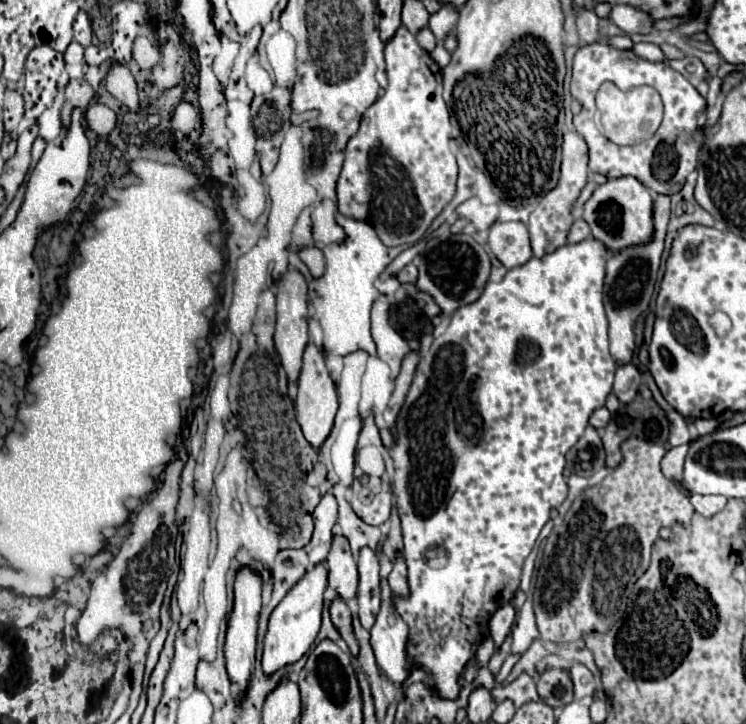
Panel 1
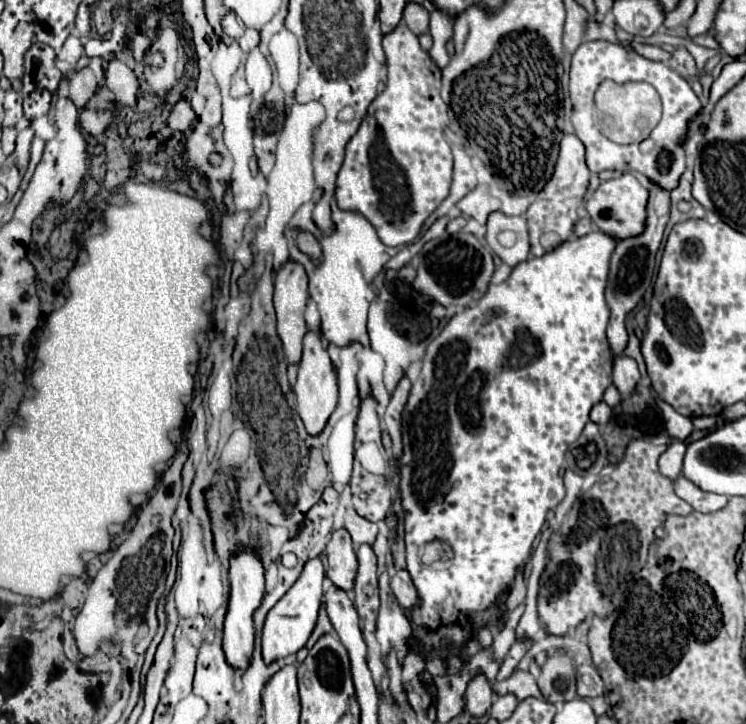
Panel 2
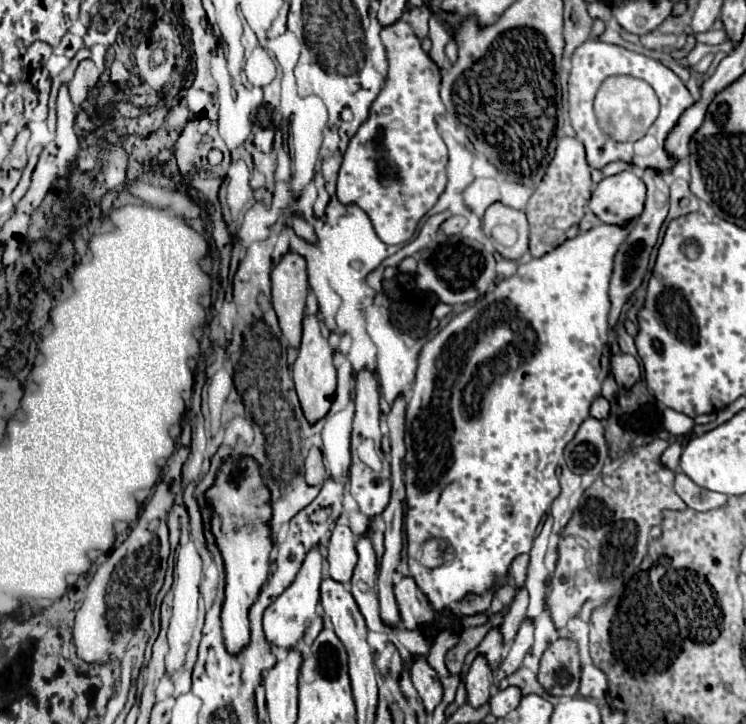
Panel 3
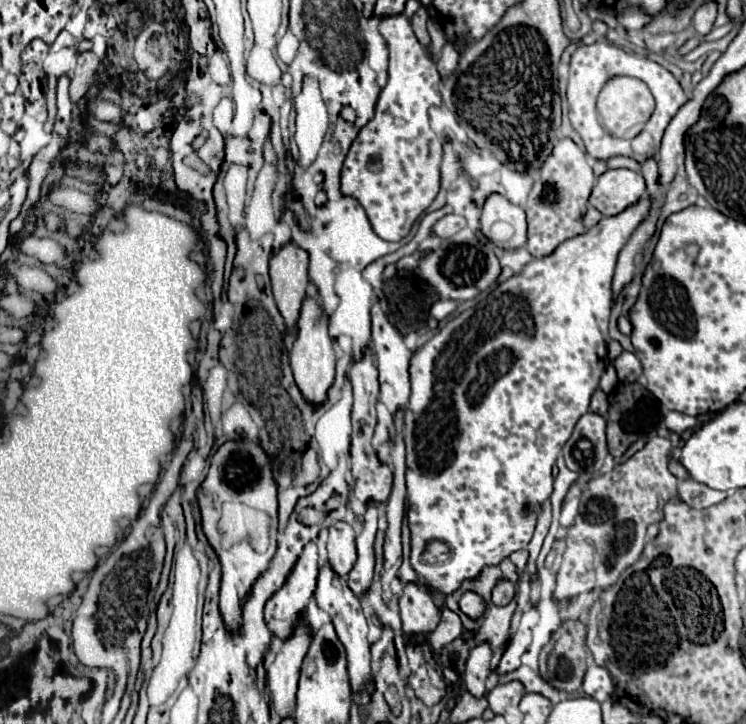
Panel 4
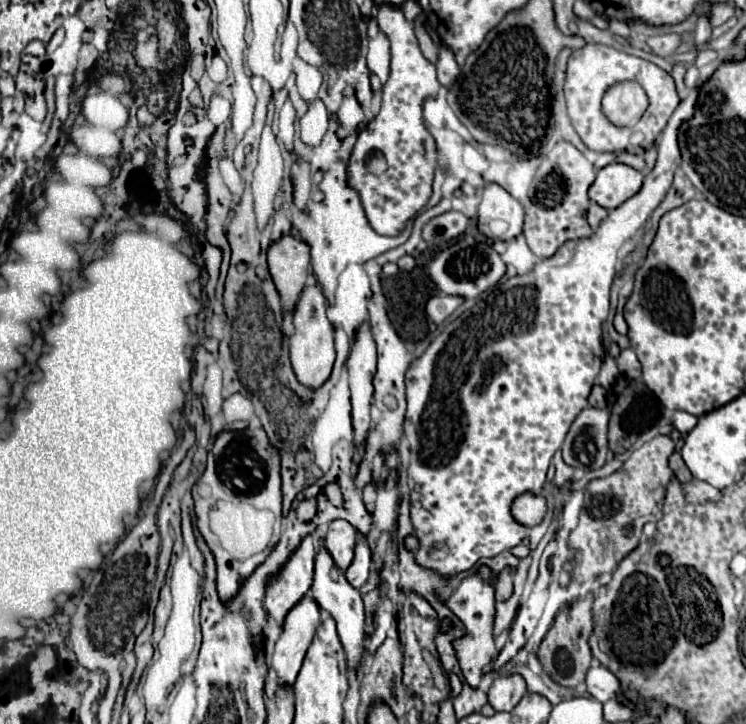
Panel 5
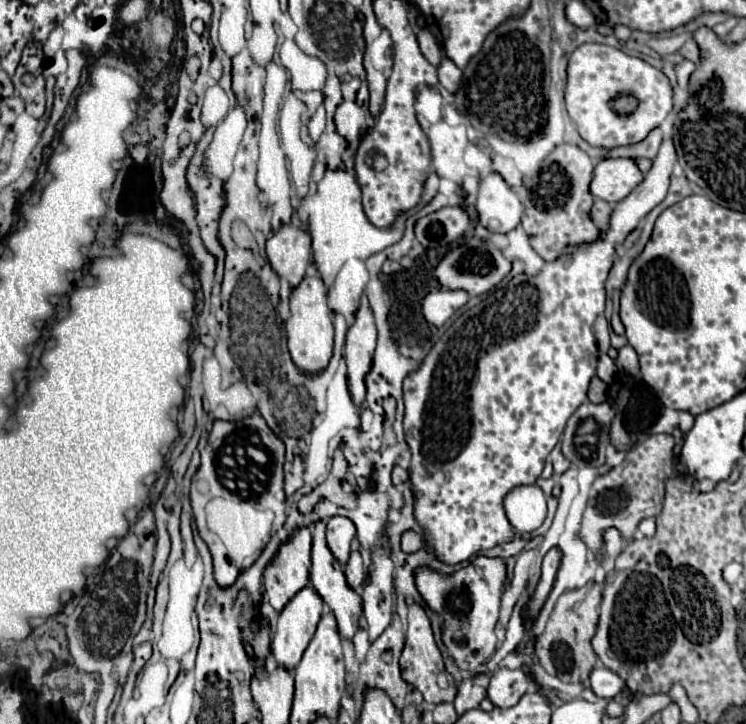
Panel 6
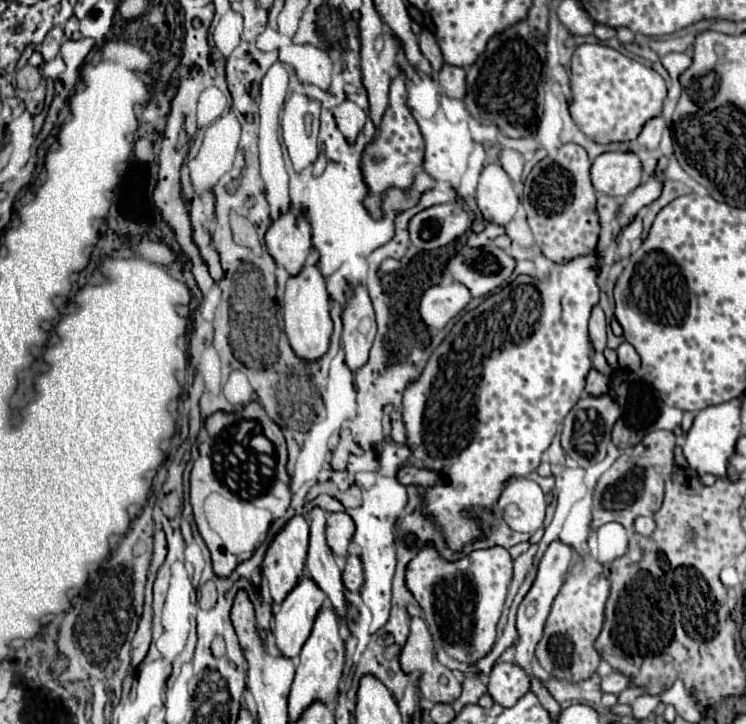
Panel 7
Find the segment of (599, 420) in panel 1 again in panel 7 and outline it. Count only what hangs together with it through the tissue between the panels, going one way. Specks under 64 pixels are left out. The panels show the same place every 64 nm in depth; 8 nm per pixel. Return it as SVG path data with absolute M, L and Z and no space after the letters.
M590 370L590 374L586 376L586 394L588 396L604 396L608 392L608 380L598 372L598 370Z

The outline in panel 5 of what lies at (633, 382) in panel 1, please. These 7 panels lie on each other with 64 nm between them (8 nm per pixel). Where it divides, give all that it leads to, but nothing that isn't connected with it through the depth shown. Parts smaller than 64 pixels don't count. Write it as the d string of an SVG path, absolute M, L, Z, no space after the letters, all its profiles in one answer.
M628 348L628 350L622 350L622 354L616 358L616 364L618 364L618 370L620 370L624 376L632 378L632 380L636 380L636 378L642 376L640 362L638 362L634 350L630 350L630 348Z

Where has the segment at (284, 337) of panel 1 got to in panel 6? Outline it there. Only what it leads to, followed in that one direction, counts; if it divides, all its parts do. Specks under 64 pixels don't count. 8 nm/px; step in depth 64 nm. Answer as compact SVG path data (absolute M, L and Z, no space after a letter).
M294 216L288 226L282 226L266 242L266 254L272 270L288 282L290 288L296 288L304 280L306 268L310 264L310 236L298 226Z

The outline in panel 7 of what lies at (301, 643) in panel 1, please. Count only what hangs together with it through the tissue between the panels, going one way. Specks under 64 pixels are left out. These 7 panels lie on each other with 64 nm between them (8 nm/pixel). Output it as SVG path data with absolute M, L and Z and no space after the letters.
M294 516L284 528L282 532L274 538L274 542L270 544L264 564L262 564L262 574L268 580L268 588L272 594L272 602L274 604L282 604L284 596L288 596L288 592L292 588L296 588L296 584L300 582L300 578L304 576L304 560L308 556L308 520L304 516Z

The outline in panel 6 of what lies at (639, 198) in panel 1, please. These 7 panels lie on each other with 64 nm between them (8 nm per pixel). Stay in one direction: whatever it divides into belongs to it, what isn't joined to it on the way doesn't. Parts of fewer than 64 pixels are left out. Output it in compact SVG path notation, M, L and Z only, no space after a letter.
M632 158L602 160L594 170L594 180L590 184L592 196L616 204L624 200L642 182L642 172Z

